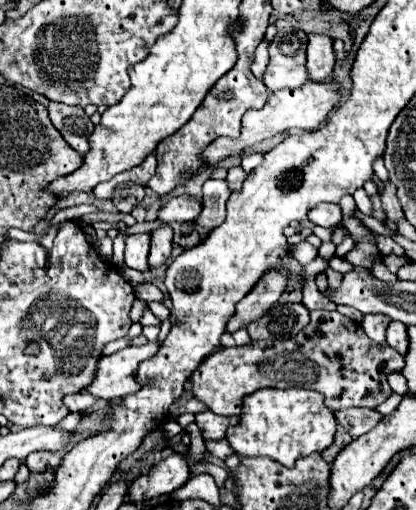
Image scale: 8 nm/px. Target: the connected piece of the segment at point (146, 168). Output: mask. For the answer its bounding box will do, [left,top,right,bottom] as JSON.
[106,154,156,188]

